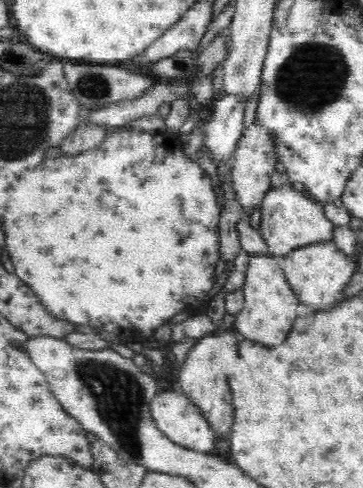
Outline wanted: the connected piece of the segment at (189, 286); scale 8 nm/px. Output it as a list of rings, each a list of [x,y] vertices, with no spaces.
[[[130,127],[124,132],[110,132],[96,149],[76,156],[44,158],[38,166],[20,175],[17,182],[8,188],[7,194],[8,201],[1,219],[6,238],[4,247],[10,255],[15,275],[32,288],[33,293],[36,292],[44,308],[48,308],[48,312],[52,312],[54,316],[72,324],[104,328],[108,332],[118,334],[122,334],[124,330],[134,330],[138,334],[134,334],[133,338],[138,337],[140,340],[144,336],[154,334],[156,328],[164,326],[172,316],[180,312],[188,310],[192,315],[201,314],[204,296],[215,283],[214,269],[219,260],[219,220],[222,206],[216,200],[211,179],[203,166],[192,161],[182,150],[179,138],[168,133],[155,135]]]

